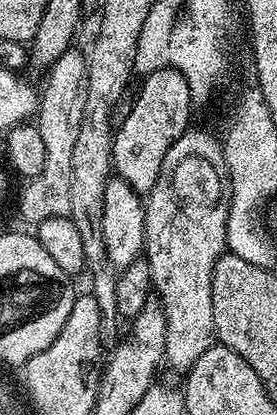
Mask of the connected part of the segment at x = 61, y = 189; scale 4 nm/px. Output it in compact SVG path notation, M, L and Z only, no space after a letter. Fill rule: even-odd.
M71 50L62 55L58 61L45 73L46 85L41 85L40 101L36 113L36 123L40 130L40 138L44 142L44 170L36 174L22 192L22 216L37 226L44 218L69 216L72 206L72 153L76 147L76 137L80 134L80 121L84 119L84 98L88 98L88 70L86 56Z

